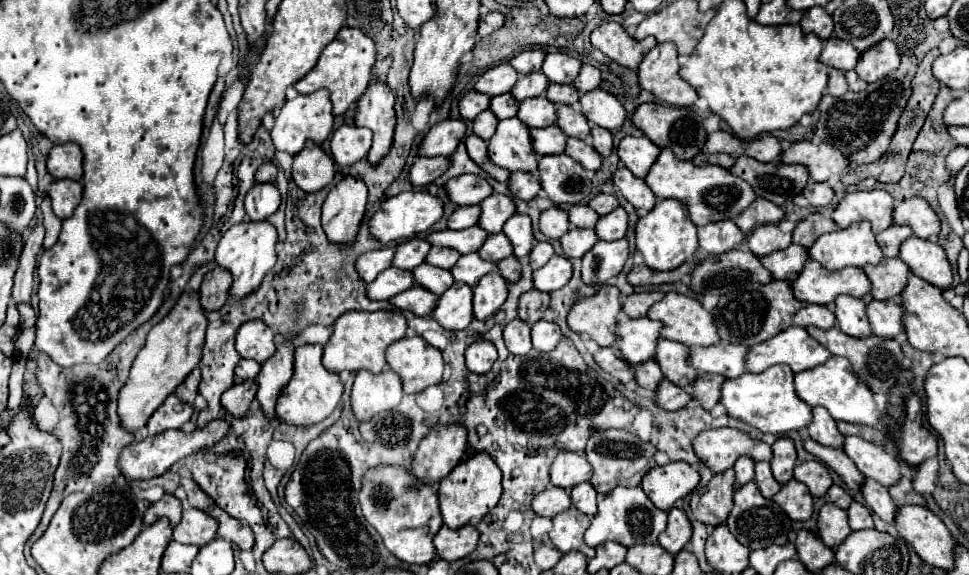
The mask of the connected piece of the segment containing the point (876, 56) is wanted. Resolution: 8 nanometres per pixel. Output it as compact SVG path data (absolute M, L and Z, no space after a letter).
M882 40L876 48L868 48L856 64L856 72L866 82L876 82L886 78L892 70L900 66L900 52L892 40Z

